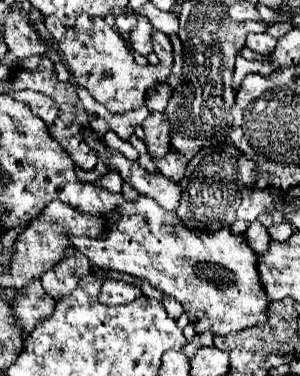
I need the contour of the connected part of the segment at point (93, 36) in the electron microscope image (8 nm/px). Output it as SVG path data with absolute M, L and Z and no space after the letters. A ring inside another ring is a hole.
M46 16L44 26L54 36L58 52L66 68L74 76L74 80L80 86L84 86L96 102L100 102L114 114L122 114L142 106L146 100L146 92L156 84L164 84L172 74L172 64L174 64L172 44L164 32L154 32L154 52L158 54L160 62L156 66L150 66L150 64L140 66L134 62L132 52L124 46L124 40L104 18L80 16L76 24L68 28L60 24L54 16Z

